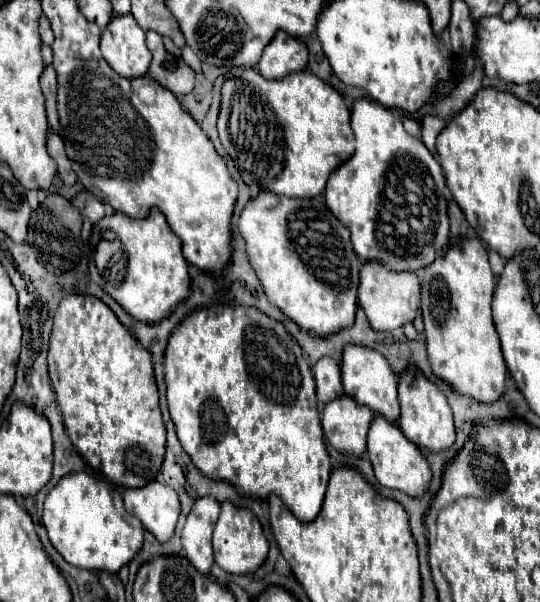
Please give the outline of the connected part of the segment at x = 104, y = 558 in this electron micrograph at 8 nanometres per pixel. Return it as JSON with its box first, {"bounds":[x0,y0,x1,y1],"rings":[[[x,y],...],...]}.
{"bounds":[43,472,143,572],"rings":[[[85,472],[63,476],[45,498],[43,524],[53,548],[71,564],[85,570],[117,572],[143,546],[143,526],[123,506],[123,496],[109,482],[97,482]]]}

